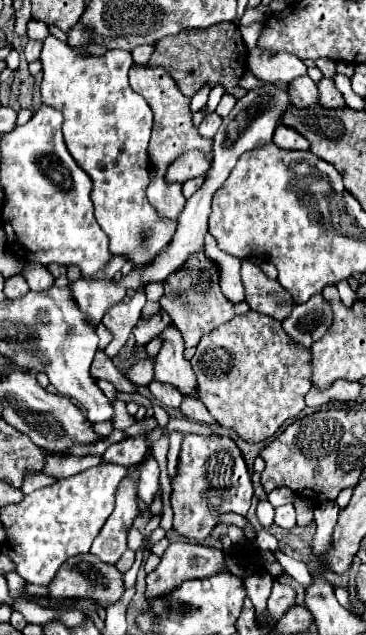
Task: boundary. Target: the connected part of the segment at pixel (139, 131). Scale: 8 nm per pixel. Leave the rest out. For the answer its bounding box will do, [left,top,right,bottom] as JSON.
[41,35,177,267]

